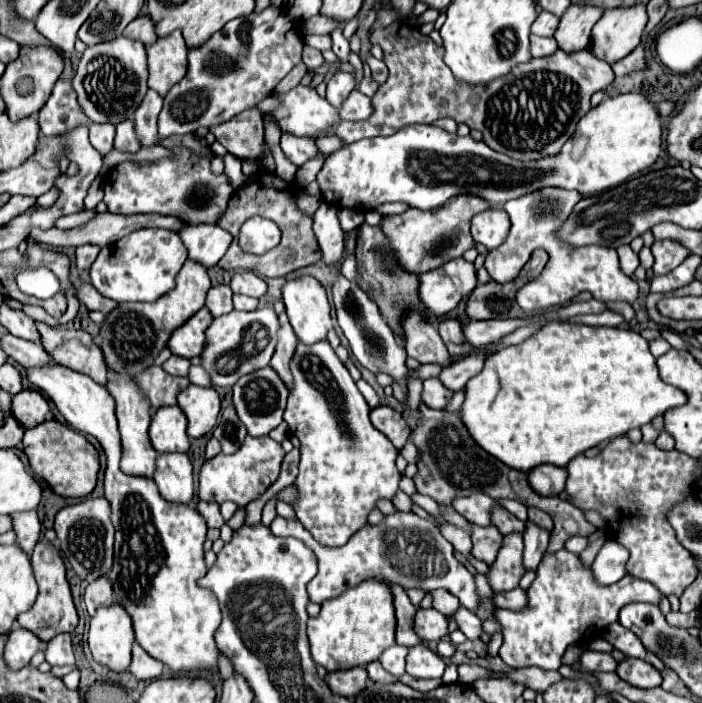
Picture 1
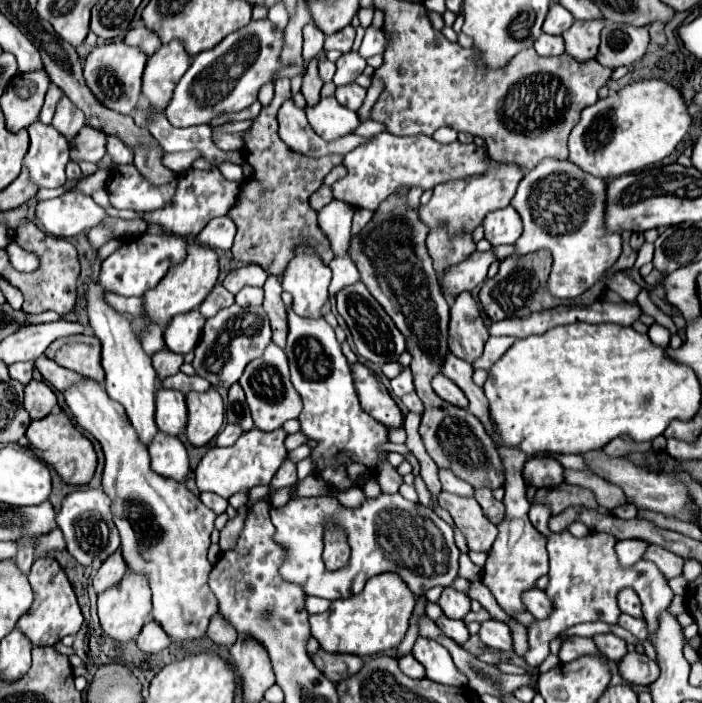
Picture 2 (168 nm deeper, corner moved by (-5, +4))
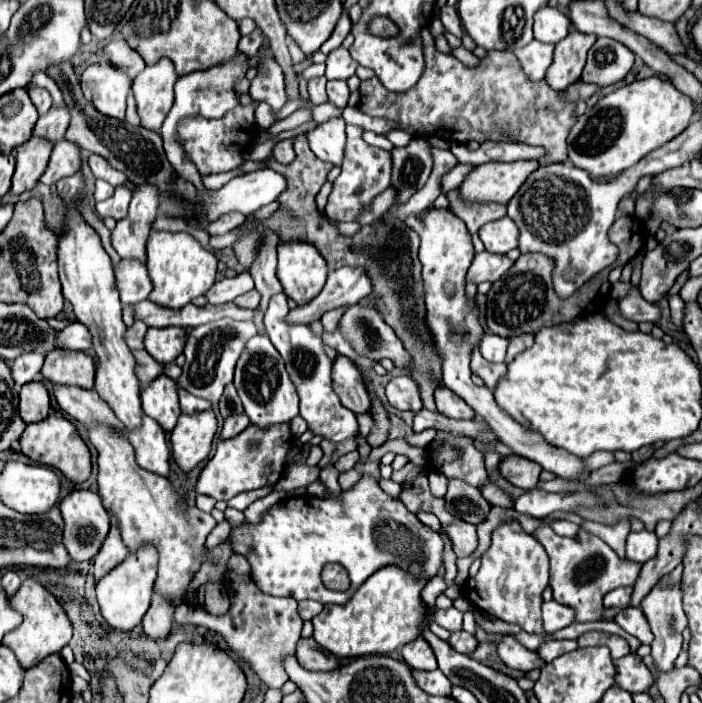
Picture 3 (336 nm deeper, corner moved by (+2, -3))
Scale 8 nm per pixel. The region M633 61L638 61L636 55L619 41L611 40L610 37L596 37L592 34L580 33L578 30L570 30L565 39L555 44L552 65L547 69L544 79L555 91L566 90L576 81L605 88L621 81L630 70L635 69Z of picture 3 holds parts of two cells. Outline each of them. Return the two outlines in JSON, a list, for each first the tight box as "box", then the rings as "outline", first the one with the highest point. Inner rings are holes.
[{"box":[544,30,597,91],"outline":[[[570,30],[565,39],[555,44],[552,65],[547,69],[544,78],[547,84],[555,91],[562,91],[570,88],[572,83],[580,81],[588,51],[597,38],[592,34]]]},{"box":[580,37,638,88],"outline":[[[598,37],[588,51],[580,82],[595,84],[600,88],[612,86],[635,69],[633,61],[637,62],[638,59],[628,47],[610,37]]]}]

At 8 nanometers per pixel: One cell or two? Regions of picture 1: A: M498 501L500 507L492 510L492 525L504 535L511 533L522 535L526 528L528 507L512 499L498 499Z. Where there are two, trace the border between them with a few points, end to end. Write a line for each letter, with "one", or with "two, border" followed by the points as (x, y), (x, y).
A: two, border (500, 507), (504, 507), (513, 515), (525, 521)

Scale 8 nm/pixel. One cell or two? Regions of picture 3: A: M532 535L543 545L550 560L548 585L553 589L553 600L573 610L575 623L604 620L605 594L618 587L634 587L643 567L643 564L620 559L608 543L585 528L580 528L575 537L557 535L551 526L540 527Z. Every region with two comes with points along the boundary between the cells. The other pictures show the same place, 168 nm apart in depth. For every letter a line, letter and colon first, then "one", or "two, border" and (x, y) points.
A: one

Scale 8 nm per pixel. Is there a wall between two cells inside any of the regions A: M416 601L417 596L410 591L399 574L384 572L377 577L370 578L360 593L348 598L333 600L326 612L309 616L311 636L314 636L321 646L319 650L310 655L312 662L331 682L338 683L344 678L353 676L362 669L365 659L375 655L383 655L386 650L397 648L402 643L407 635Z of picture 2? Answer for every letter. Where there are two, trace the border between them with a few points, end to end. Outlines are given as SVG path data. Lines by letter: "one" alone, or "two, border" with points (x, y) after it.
A: two, border (321, 647), (330, 652), (354, 653), (364, 659)

